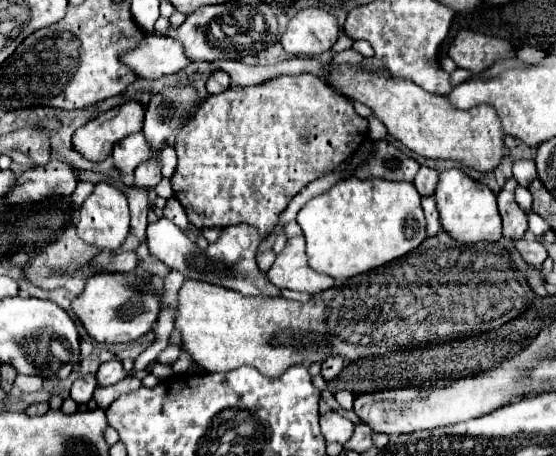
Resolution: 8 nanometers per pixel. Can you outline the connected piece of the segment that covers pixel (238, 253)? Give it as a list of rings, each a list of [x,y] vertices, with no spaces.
[[[162,217],[156,223],[148,225],[146,243],[154,257],[158,257],[162,263],[166,263],[170,269],[178,269],[186,275],[186,279],[198,279],[206,283],[216,283],[226,289],[234,289],[242,295],[268,295],[278,297],[280,289],[274,287],[266,273],[258,269],[256,265],[256,249],[264,241],[264,235],[250,225],[232,225],[226,227],[216,243],[210,243],[206,249],[200,249],[190,237],[178,229],[170,219]]]

